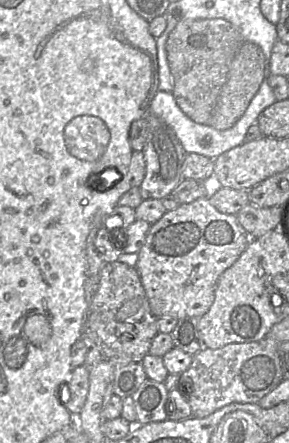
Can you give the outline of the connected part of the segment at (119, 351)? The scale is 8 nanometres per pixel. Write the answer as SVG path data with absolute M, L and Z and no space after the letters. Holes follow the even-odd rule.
M120 261L105 262L99 274L97 289L94 292L83 323L81 339L90 339L98 348L101 360L113 366L141 363L149 353L151 341L158 333L157 318L150 310L145 290L135 267ZM138 298L140 308L135 315L118 321L116 315L125 300Z

